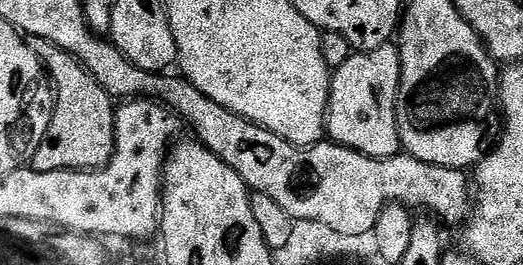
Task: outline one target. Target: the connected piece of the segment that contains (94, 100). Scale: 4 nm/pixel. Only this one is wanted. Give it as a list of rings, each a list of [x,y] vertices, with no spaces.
[[[31,37],[29,47],[48,74],[52,86],[50,126],[42,141],[37,142],[32,168],[43,173],[53,169],[100,169],[114,153],[115,102],[96,83],[96,79],[71,55],[48,39]]]

